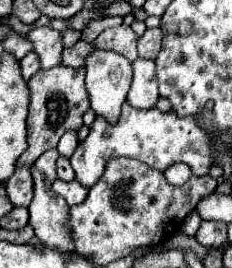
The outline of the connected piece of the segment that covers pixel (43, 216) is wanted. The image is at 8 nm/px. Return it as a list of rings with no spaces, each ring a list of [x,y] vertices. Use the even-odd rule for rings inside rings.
[[[32,166],[34,176],[34,198],[28,206],[30,210],[30,226],[34,228],[38,240],[44,246],[52,246],[60,252],[76,252],[70,230],[66,230],[66,220],[70,206],[66,200],[50,190],[50,182]]]

